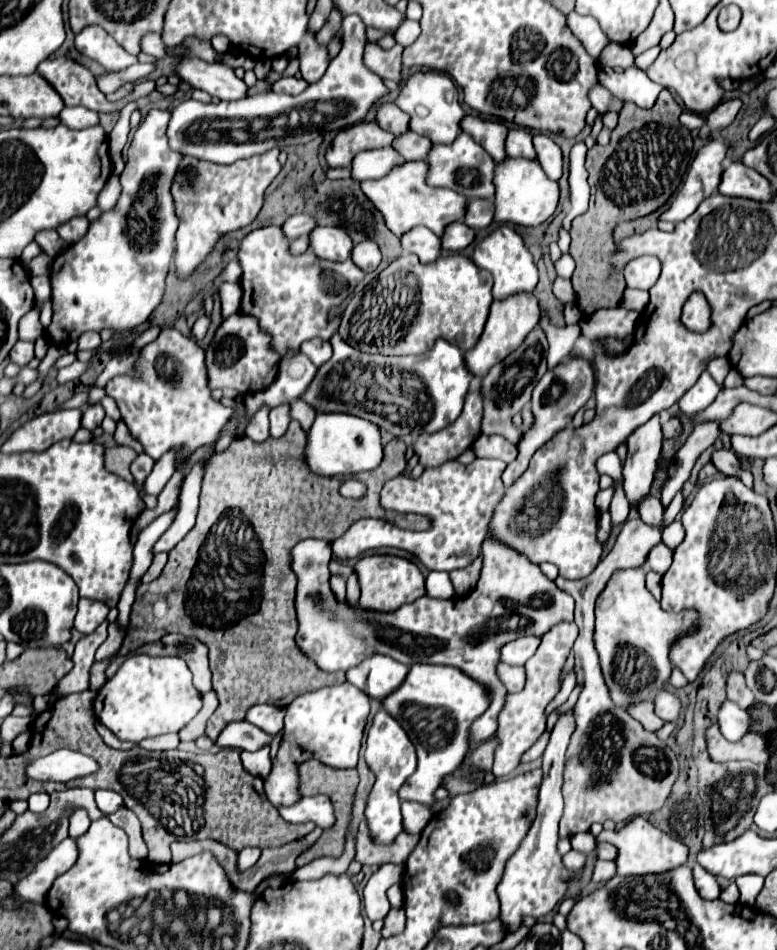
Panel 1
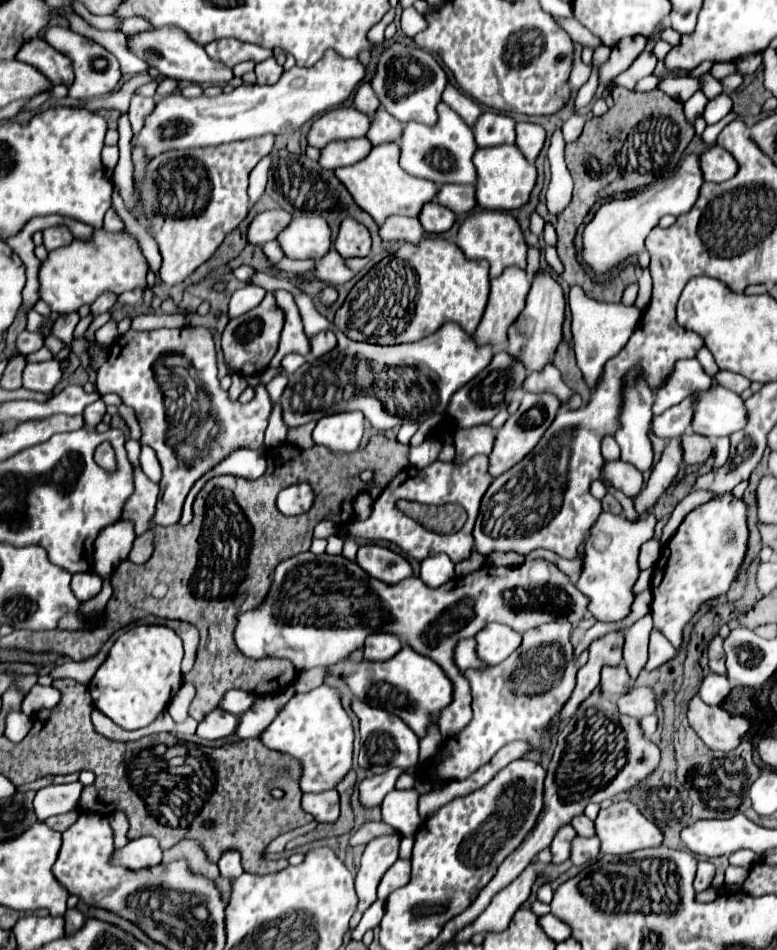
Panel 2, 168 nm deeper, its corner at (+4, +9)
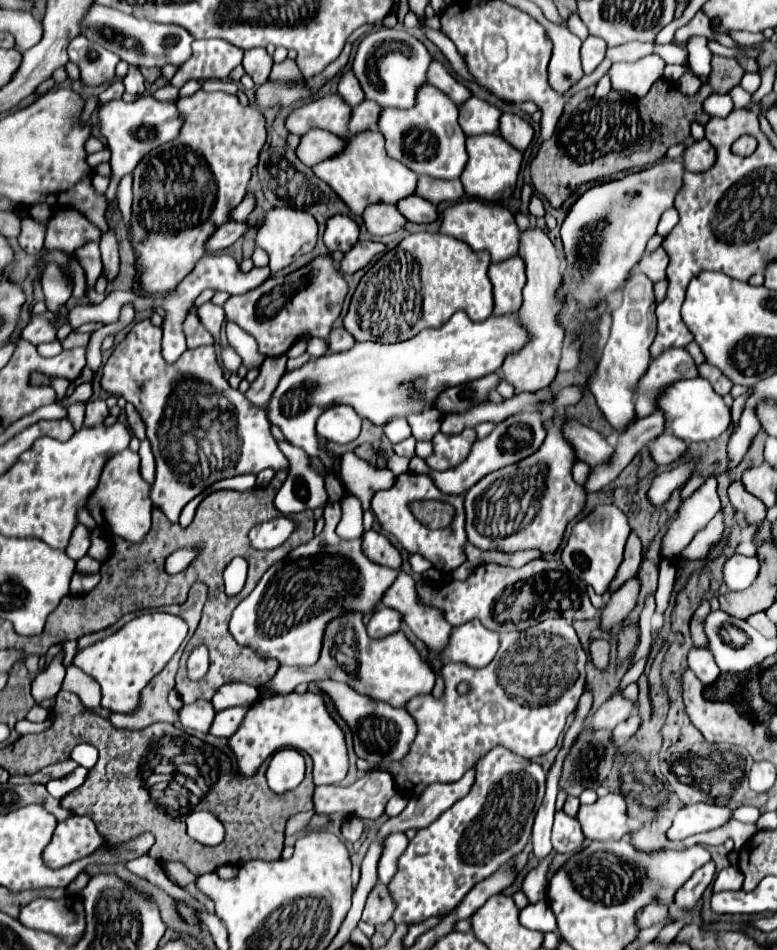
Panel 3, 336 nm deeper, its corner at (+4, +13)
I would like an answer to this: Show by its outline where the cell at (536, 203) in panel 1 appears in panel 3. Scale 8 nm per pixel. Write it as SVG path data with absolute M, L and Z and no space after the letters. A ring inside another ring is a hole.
M484 133L476 137L466 137L466 151L468 151L468 163L460 175L460 181L464 185L466 195L478 197L484 201L500 203L508 199L514 191L520 163L522 163L522 153L508 145L498 133Z

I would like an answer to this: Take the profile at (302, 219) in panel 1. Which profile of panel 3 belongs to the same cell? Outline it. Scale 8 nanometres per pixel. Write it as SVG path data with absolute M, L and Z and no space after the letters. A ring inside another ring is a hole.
M228 221L226 225L220 225L220 229L216 229L216 233L212 233L212 237L208 239L206 251L208 251L208 253L214 253L214 251L220 251L220 249L226 249L226 247L230 247L238 237L242 237L246 231L248 231L246 223Z

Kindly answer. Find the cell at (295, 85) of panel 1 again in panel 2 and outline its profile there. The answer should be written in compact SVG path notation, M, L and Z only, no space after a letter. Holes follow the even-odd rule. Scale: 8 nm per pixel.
M270 57L270 59L266 59L266 61L262 61L262 63L256 63L256 77L258 77L258 83L266 83L266 85L272 85L272 83L276 83L280 77L282 77L282 73L284 73L284 67L280 67L278 63L276 63L276 59L274 57Z

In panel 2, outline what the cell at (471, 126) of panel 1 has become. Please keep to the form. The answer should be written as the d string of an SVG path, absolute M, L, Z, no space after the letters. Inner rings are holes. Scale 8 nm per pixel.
M452 85L446 87L446 91L444 91L444 95L442 95L442 101L444 101L450 109L454 109L454 111L464 119L464 123L470 125L470 127L476 125L476 121L478 121L478 117L480 117L480 113L482 113L480 105L478 105L472 97L460 93L460 91L454 89Z

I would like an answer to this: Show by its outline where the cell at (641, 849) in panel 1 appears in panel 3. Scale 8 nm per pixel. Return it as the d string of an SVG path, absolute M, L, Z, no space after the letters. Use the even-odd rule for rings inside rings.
M608 793L590 805L580 805L576 819L582 825L584 837L590 841L624 839L630 833L626 803L618 793Z

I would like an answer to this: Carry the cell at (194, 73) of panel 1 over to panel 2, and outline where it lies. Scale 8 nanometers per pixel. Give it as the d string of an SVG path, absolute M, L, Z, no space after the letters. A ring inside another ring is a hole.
M160 27L146 33L138 33L132 39L128 39L128 47L132 53L136 53L140 59L144 59L150 67L156 67L162 75L178 79L178 81L190 81L190 83L230 83L234 79L232 69L226 65L220 65L218 61L212 61L204 47L196 45L182 29L176 27Z

